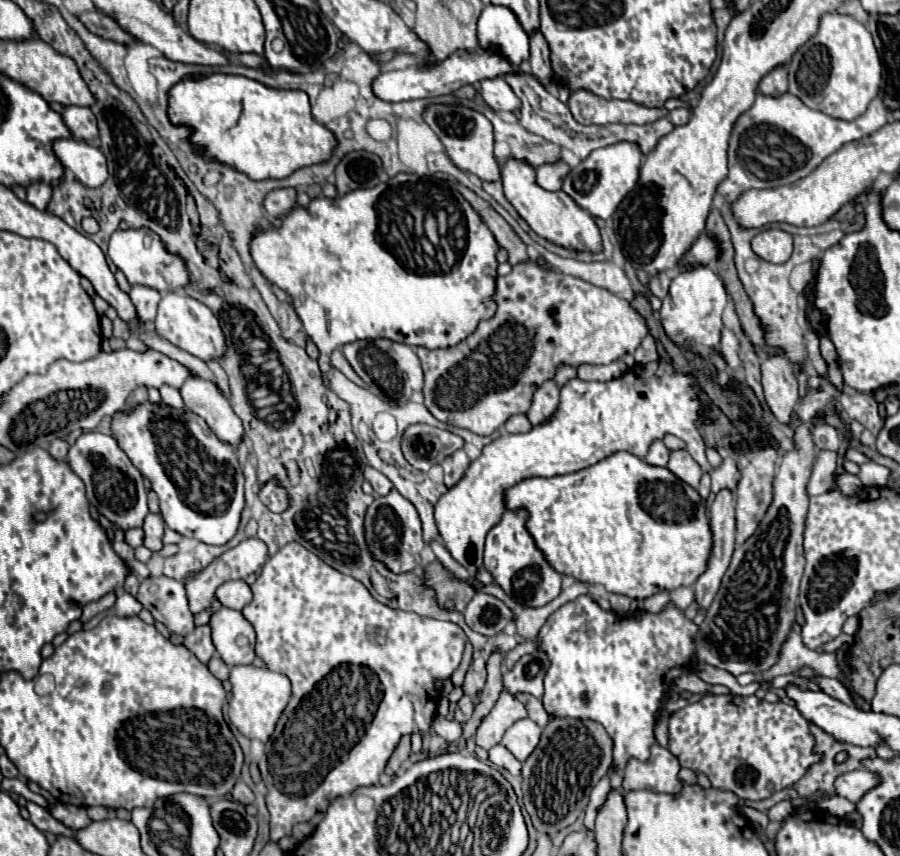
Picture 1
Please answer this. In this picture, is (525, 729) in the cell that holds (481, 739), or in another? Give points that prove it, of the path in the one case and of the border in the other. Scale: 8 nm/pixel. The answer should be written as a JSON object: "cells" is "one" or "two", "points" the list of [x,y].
{"cells":"two","points":[[500,744],[505,731],[513,723],[528,718]]}

